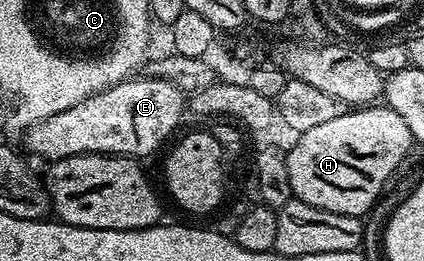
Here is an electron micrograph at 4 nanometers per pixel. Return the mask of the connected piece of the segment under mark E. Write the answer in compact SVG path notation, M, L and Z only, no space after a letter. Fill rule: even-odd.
M128 77L123 82L105 89L100 95L91 95L85 101L57 113L53 117L43 119L22 132L23 143L35 155L46 161L64 159L74 155L121 155L124 157L140 157L151 155L175 130L185 115L185 95L176 83L164 79L150 77Z

